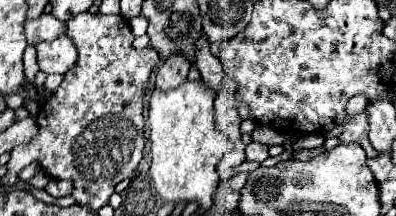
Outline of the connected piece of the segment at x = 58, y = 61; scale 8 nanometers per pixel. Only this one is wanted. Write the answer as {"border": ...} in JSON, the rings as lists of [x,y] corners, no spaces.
{"border":[[[67,35],[57,37],[51,43],[37,43],[37,63],[45,73],[67,73],[77,63],[77,49]]]}

